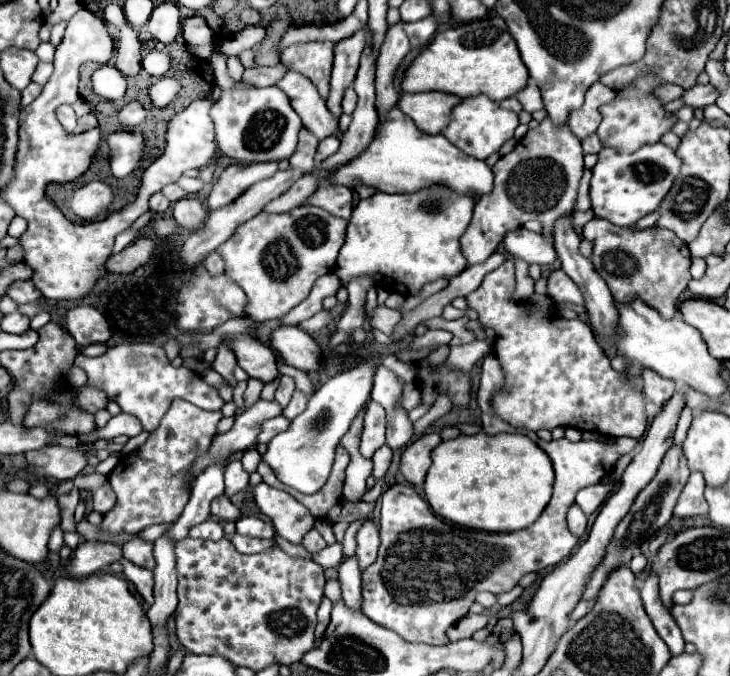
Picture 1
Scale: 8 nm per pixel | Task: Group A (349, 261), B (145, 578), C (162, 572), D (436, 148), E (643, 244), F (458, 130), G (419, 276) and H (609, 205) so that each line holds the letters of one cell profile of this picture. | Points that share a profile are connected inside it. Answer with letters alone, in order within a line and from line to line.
A G
B
C
D
E
F
H

